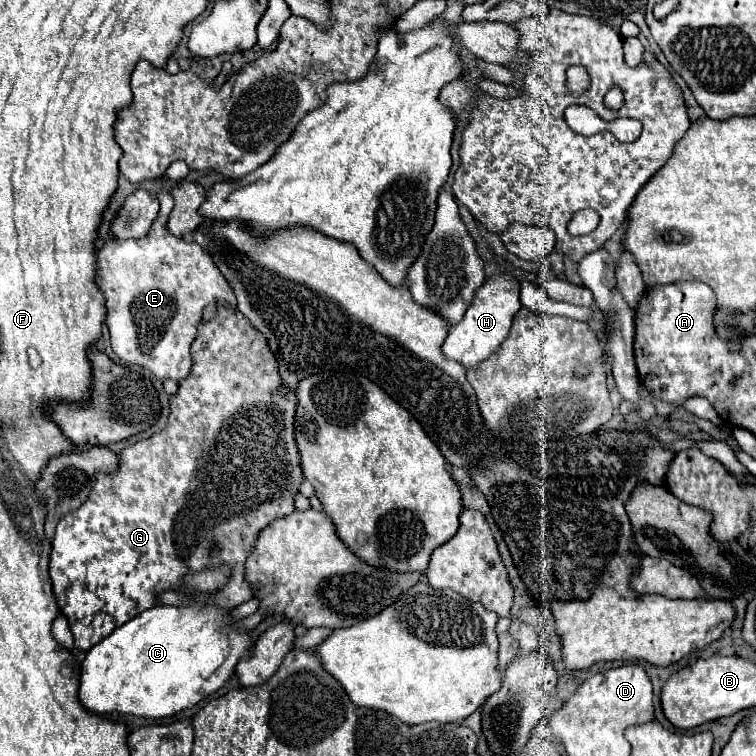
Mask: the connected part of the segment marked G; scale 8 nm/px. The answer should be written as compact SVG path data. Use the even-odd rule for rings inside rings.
M217 304L215 318L199 322L199 332L197 332L193 346L191 346L191 358L193 358L191 376L187 376L187 380L179 382L179 390L175 392L175 396L171 400L171 416L169 416L167 426L159 434L155 434L147 440L141 440L141 442L125 448L123 452L119 452L121 468L115 474L99 474L87 502L83 506L79 506L75 512L69 512L67 516L63 516L57 524L57 530L55 530L55 536L51 542L49 576L53 582L53 592L57 596L59 610L67 616L69 628L75 636L75 646L79 650L93 648L103 638L107 638L109 632L123 626L125 622L129 622L131 618L135 618L143 610L155 606L157 604L155 596L159 592L177 590L181 586L181 578L185 574L193 574L193 572L199 572L205 568L229 566L233 570L231 582L215 594L215 600L213 600L215 604L221 604L225 608L237 608L239 604L251 600L255 596L255 586L247 584L247 580L245 580L245 560L251 556L259 532L265 526L269 526L273 520L283 518L295 510L295 496L299 494L299 486L305 480L305 476L301 472L301 464L299 464L299 450L295 444L297 394L293 390L281 392L283 380L279 376L277 360L267 344L267 338L261 332L255 332L255 328L251 328L251 322L239 310L227 308L227 304Z

